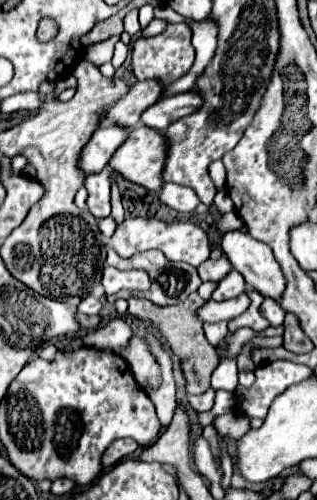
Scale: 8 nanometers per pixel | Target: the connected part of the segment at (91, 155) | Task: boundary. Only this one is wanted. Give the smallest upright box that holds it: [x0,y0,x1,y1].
[81,124,129,174]

